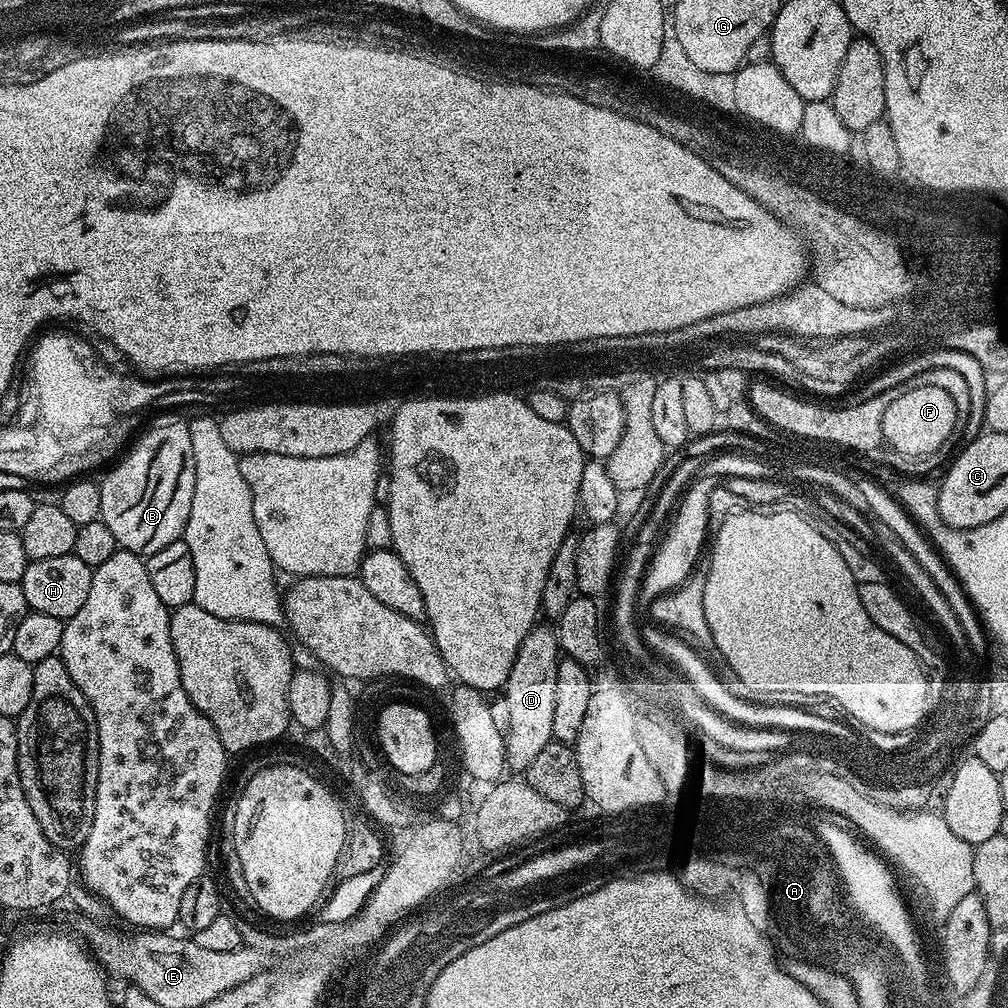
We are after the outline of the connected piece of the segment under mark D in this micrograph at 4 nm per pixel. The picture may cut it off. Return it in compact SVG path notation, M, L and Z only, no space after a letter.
M543 622L533 624L518 646L514 666L502 689L502 699L510 713L510 726L504 733L504 758L513 773L524 774L534 762L538 752L553 741L554 730L554 685L556 666L562 659L560 637L557 629Z

